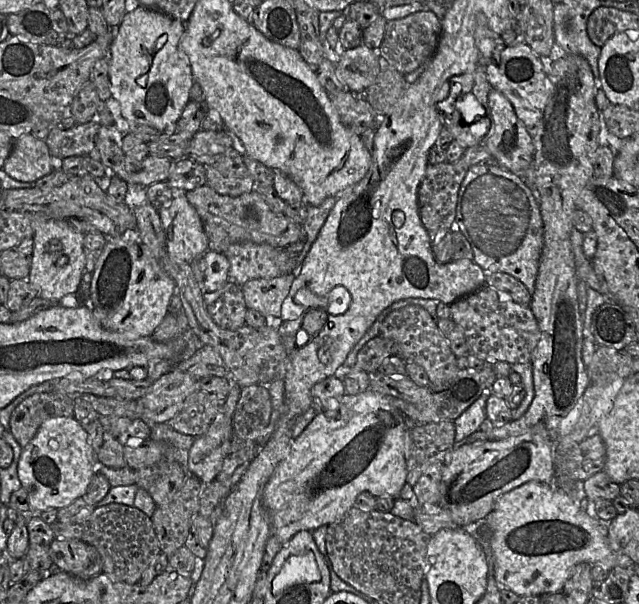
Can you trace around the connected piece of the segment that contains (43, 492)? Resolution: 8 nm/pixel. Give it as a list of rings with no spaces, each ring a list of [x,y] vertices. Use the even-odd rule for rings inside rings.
[[[61,416],[61,417],[53,417],[53,418],[50,418],[50,419],[46,420],[46,421],[40,426],[40,428],[38,429],[36,435],[33,437],[33,439],[32,439],[25,447],[22,448],[22,454],[21,454],[21,457],[20,457],[20,459],[19,459],[19,464],[18,464],[18,477],[19,477],[19,480],[20,480],[21,484],[22,484],[22,487],[27,491],[27,494],[28,494],[28,497],[29,497],[29,504],[30,504],[32,510],[34,511],[34,514],[33,514],[32,516],[27,516],[27,517],[26,517],[26,518],[27,518],[27,523],[28,523],[28,520],[29,520],[31,517],[33,517],[33,516],[40,516],[40,513],[41,513],[41,512],[43,512],[43,511],[45,511],[45,510],[47,510],[47,509],[49,509],[49,508],[55,508],[55,509],[58,510],[58,509],[61,509],[61,508],[64,508],[64,507],[70,505],[70,504],[71,504],[72,502],[74,502],[76,499],[82,498],[82,497],[87,493],[87,489],[88,489],[88,487],[89,487],[89,485],[90,485],[90,482],[91,482],[91,480],[92,480],[92,478],[93,478],[93,476],[94,476],[94,474],[97,472],[97,467],[98,467],[97,456],[95,455],[95,453],[94,453],[94,451],[93,451],[93,449],[92,449],[92,446],[91,446],[90,443],[89,443],[88,433],[87,433],[85,427],[84,427],[80,422],[78,422],[78,421],[74,418],[74,416],[73,416],[73,417],[63,417],[63,416]]]

